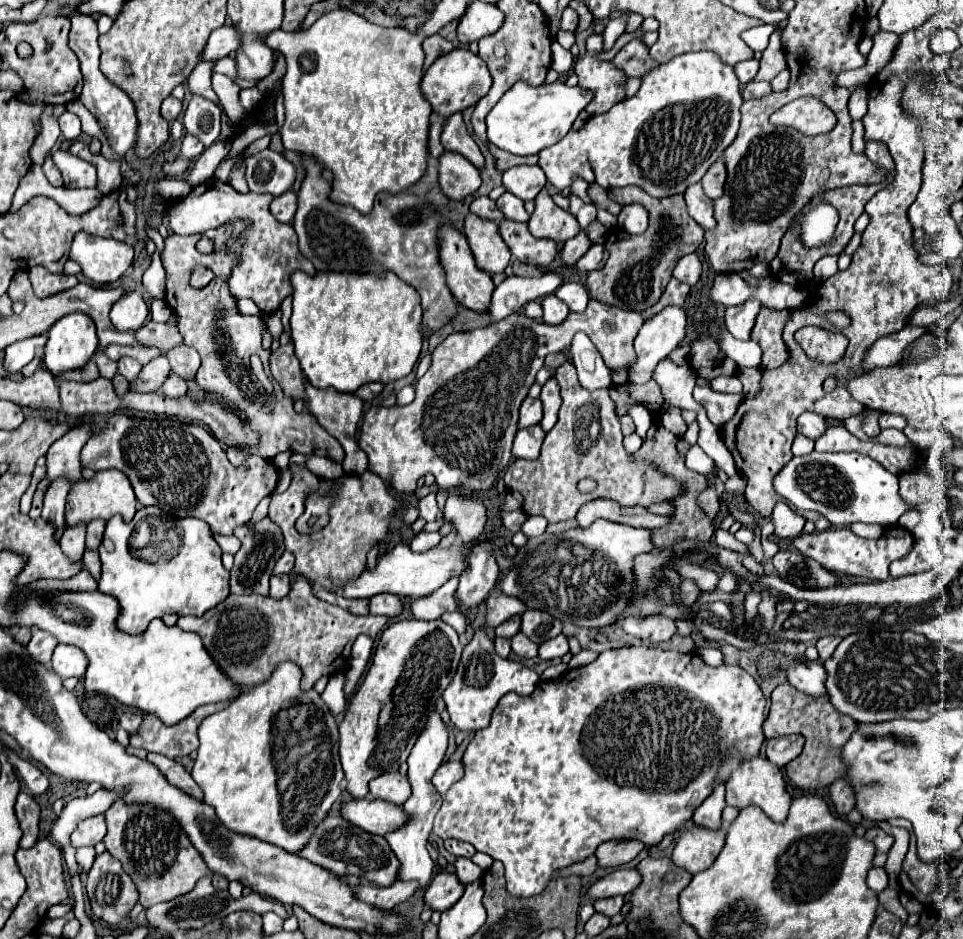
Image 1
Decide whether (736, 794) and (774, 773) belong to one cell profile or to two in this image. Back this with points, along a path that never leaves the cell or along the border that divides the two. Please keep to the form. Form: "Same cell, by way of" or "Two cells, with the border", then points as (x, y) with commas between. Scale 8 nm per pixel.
Same cell, by way of (756, 784)

